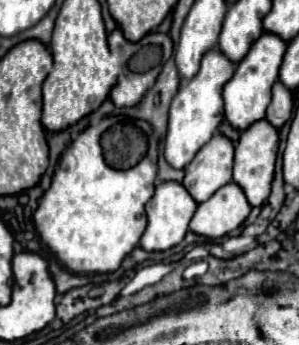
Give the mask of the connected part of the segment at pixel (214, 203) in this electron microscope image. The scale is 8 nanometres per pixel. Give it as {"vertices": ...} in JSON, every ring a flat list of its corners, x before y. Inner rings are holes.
{"vertices":[[228,183,220,187,220,191,216,191,208,201,198,205,190,221,190,231,210,239,224,237,244,223,250,209,252,207,244,191,240,191,236,183]]}

